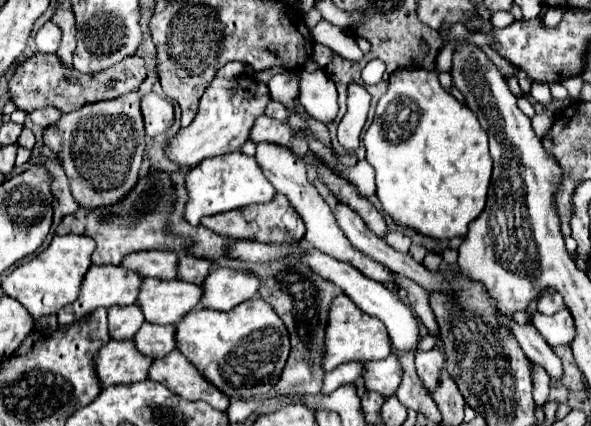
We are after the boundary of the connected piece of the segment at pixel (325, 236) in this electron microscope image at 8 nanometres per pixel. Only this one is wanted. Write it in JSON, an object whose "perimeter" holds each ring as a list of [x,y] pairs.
{"perimeter":[[[258,142],[256,144],[256,162],[258,166],[262,168],[264,176],[270,180],[270,184],[284,196],[288,196],[288,200],[292,202],[292,206],[296,208],[296,212],[302,216],[304,224],[306,224],[306,242],[310,242],[316,250],[340,260],[340,262],[346,262],[346,264],[352,264],[354,268],[358,268],[364,276],[376,280],[376,282],[382,282],[382,284],[390,284],[392,282],[392,276],[388,272],[388,268],[384,268],[382,264],[376,264],[374,260],[368,260],[368,256],[364,256],[360,250],[352,248],[352,244],[348,242],[348,238],[344,236],[344,232],[340,232],[338,224],[336,224],[336,218],[332,214],[332,210],[328,208],[328,204],[320,198],[320,194],[316,192],[314,184],[310,184],[306,180],[306,164],[302,158],[298,158],[290,148],[284,148],[282,144],[272,144],[272,142]]]}

